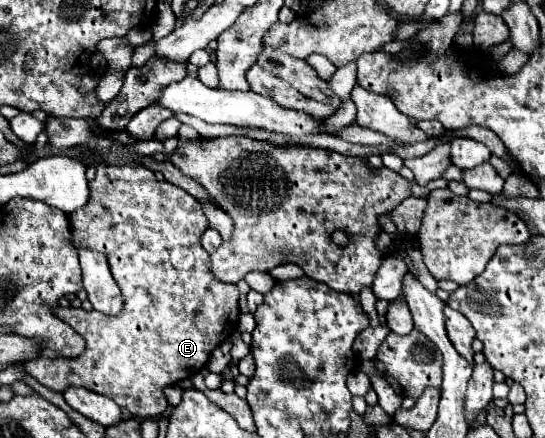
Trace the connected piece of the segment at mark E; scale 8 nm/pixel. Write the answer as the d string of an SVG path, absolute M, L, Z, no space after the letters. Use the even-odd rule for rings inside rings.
M135 163L121 167L97 165L97 175L89 183L89 203L73 211L69 223L75 247L89 247L107 257L111 275L125 299L125 307L113 318L96 310L53 307L53 315L61 317L85 337L87 349L77 359L39 356L25 363L25 371L53 391L61 393L67 387L85 387L113 399L121 409L127 409L137 417L159 417L169 407L163 395L165 385L197 375L197 371L205 367L211 351L237 331L239 321L237 285L217 281L209 271L209 253L201 247L201 235L209 227L201 203L183 189L167 181L157 181L155 173L147 167Z

